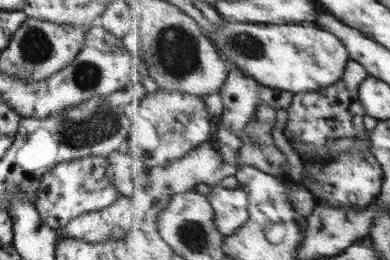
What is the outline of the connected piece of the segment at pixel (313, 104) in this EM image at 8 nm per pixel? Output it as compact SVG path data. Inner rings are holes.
M351 60L344 78L331 87L316 92L296 94L292 106L288 108L290 118L286 127L287 134L296 134L300 139L308 141L311 146L325 148L336 142L336 139L352 138L368 133L366 130L367 110L360 101L360 86L371 77L370 71L356 60Z

